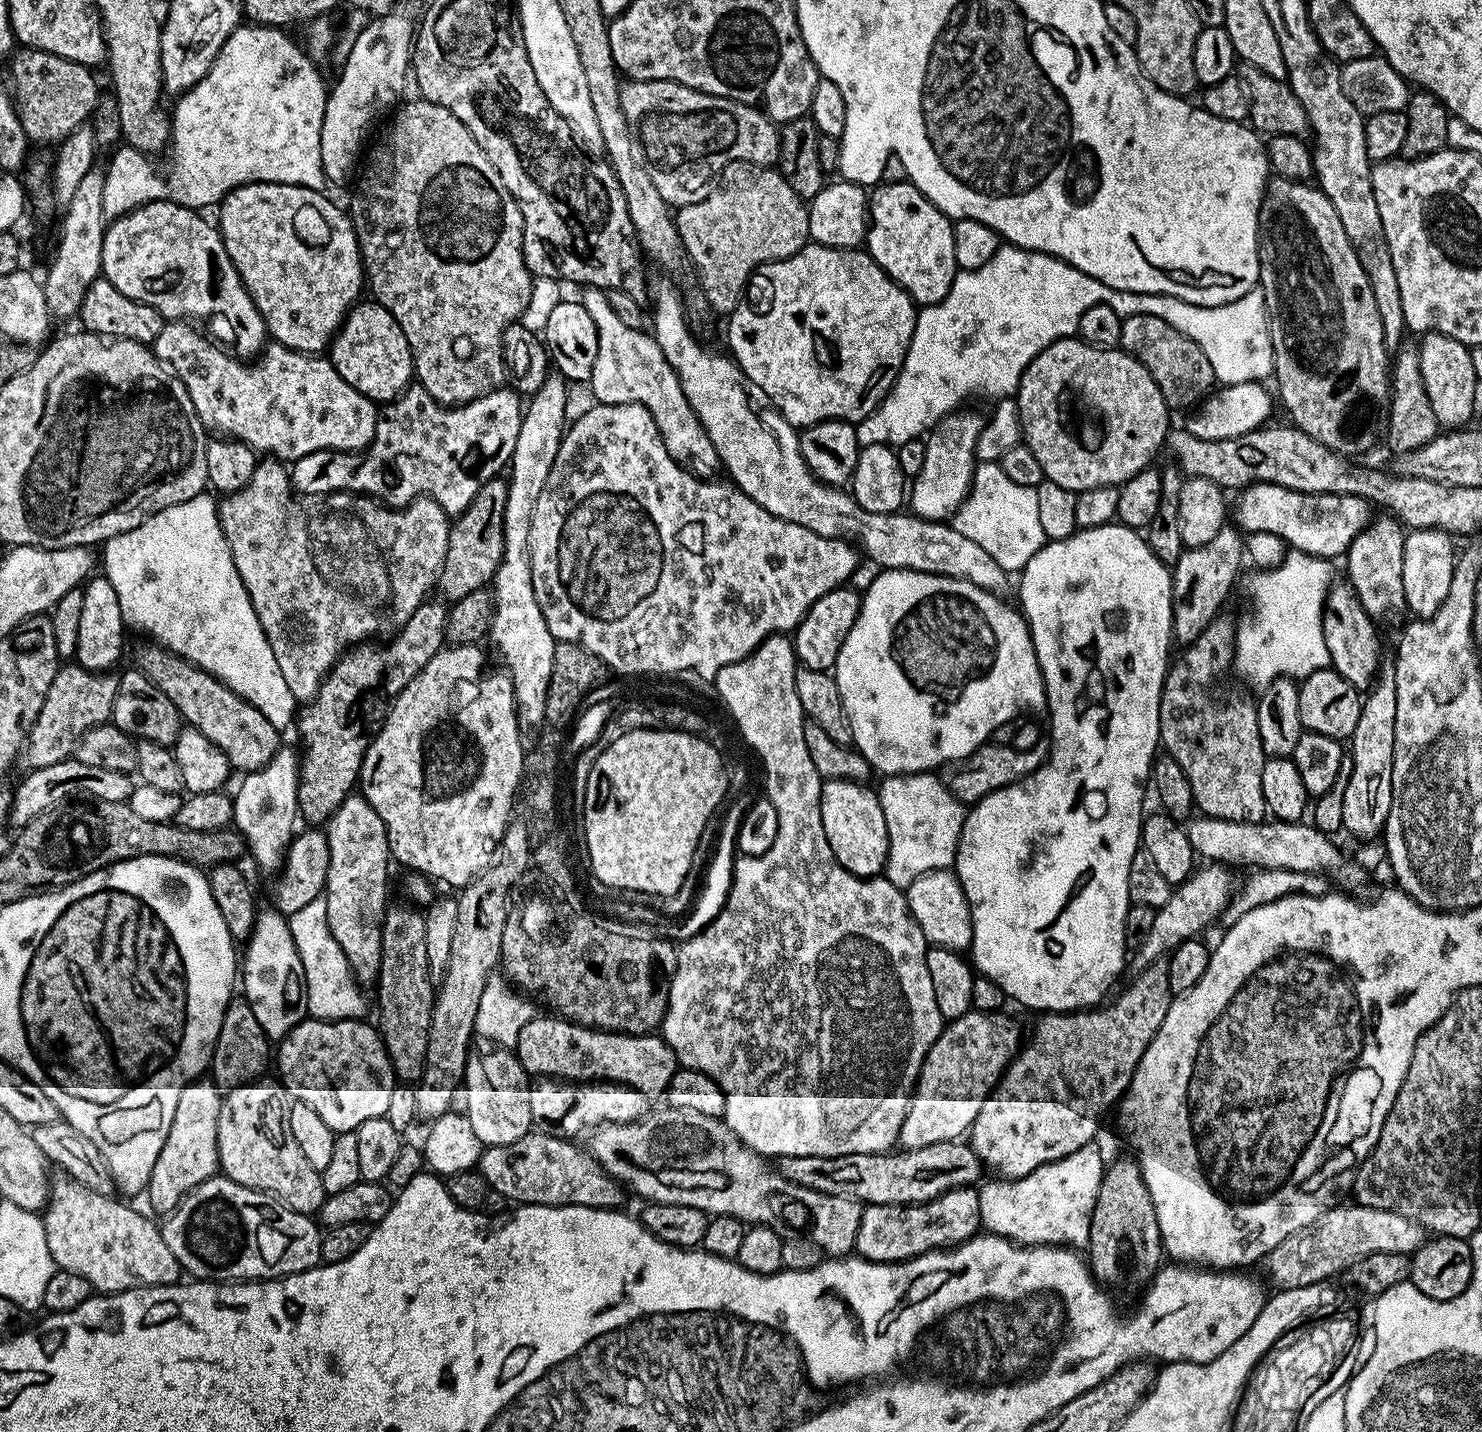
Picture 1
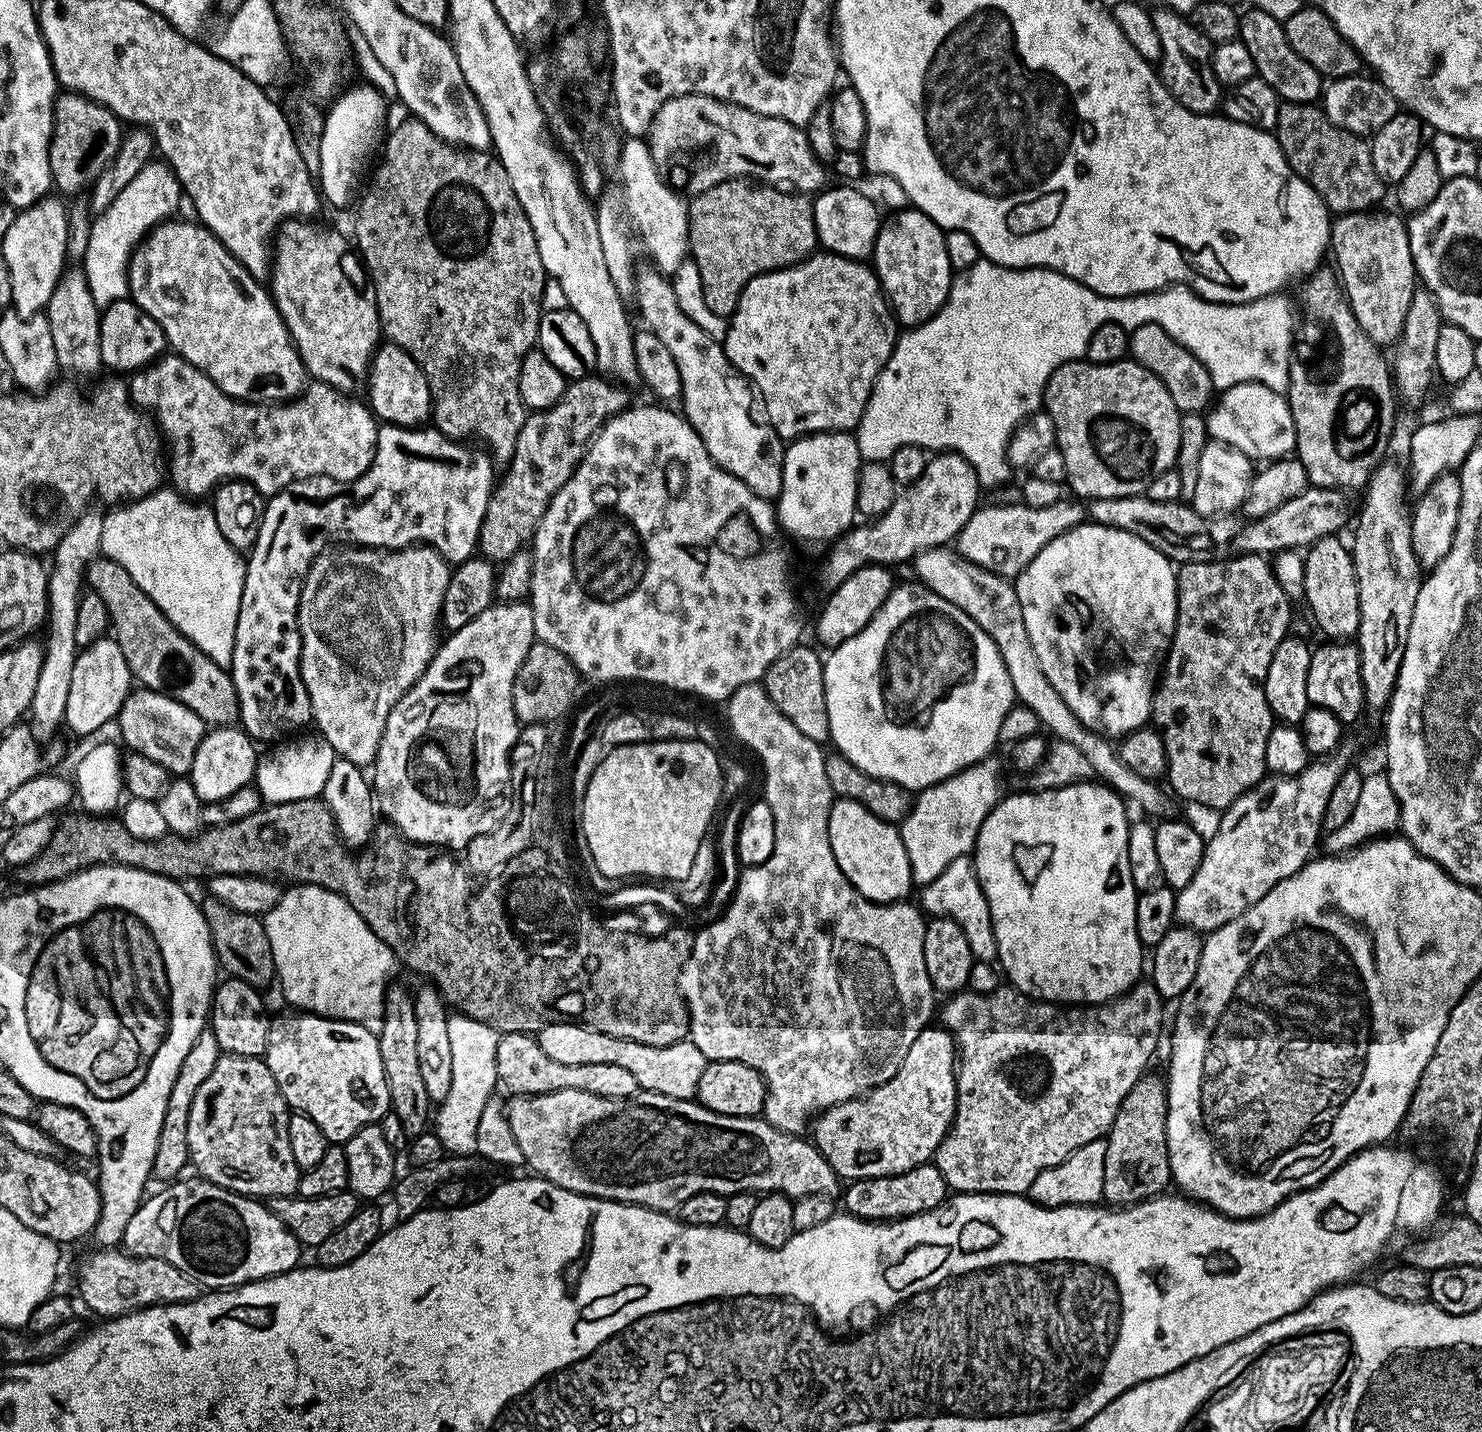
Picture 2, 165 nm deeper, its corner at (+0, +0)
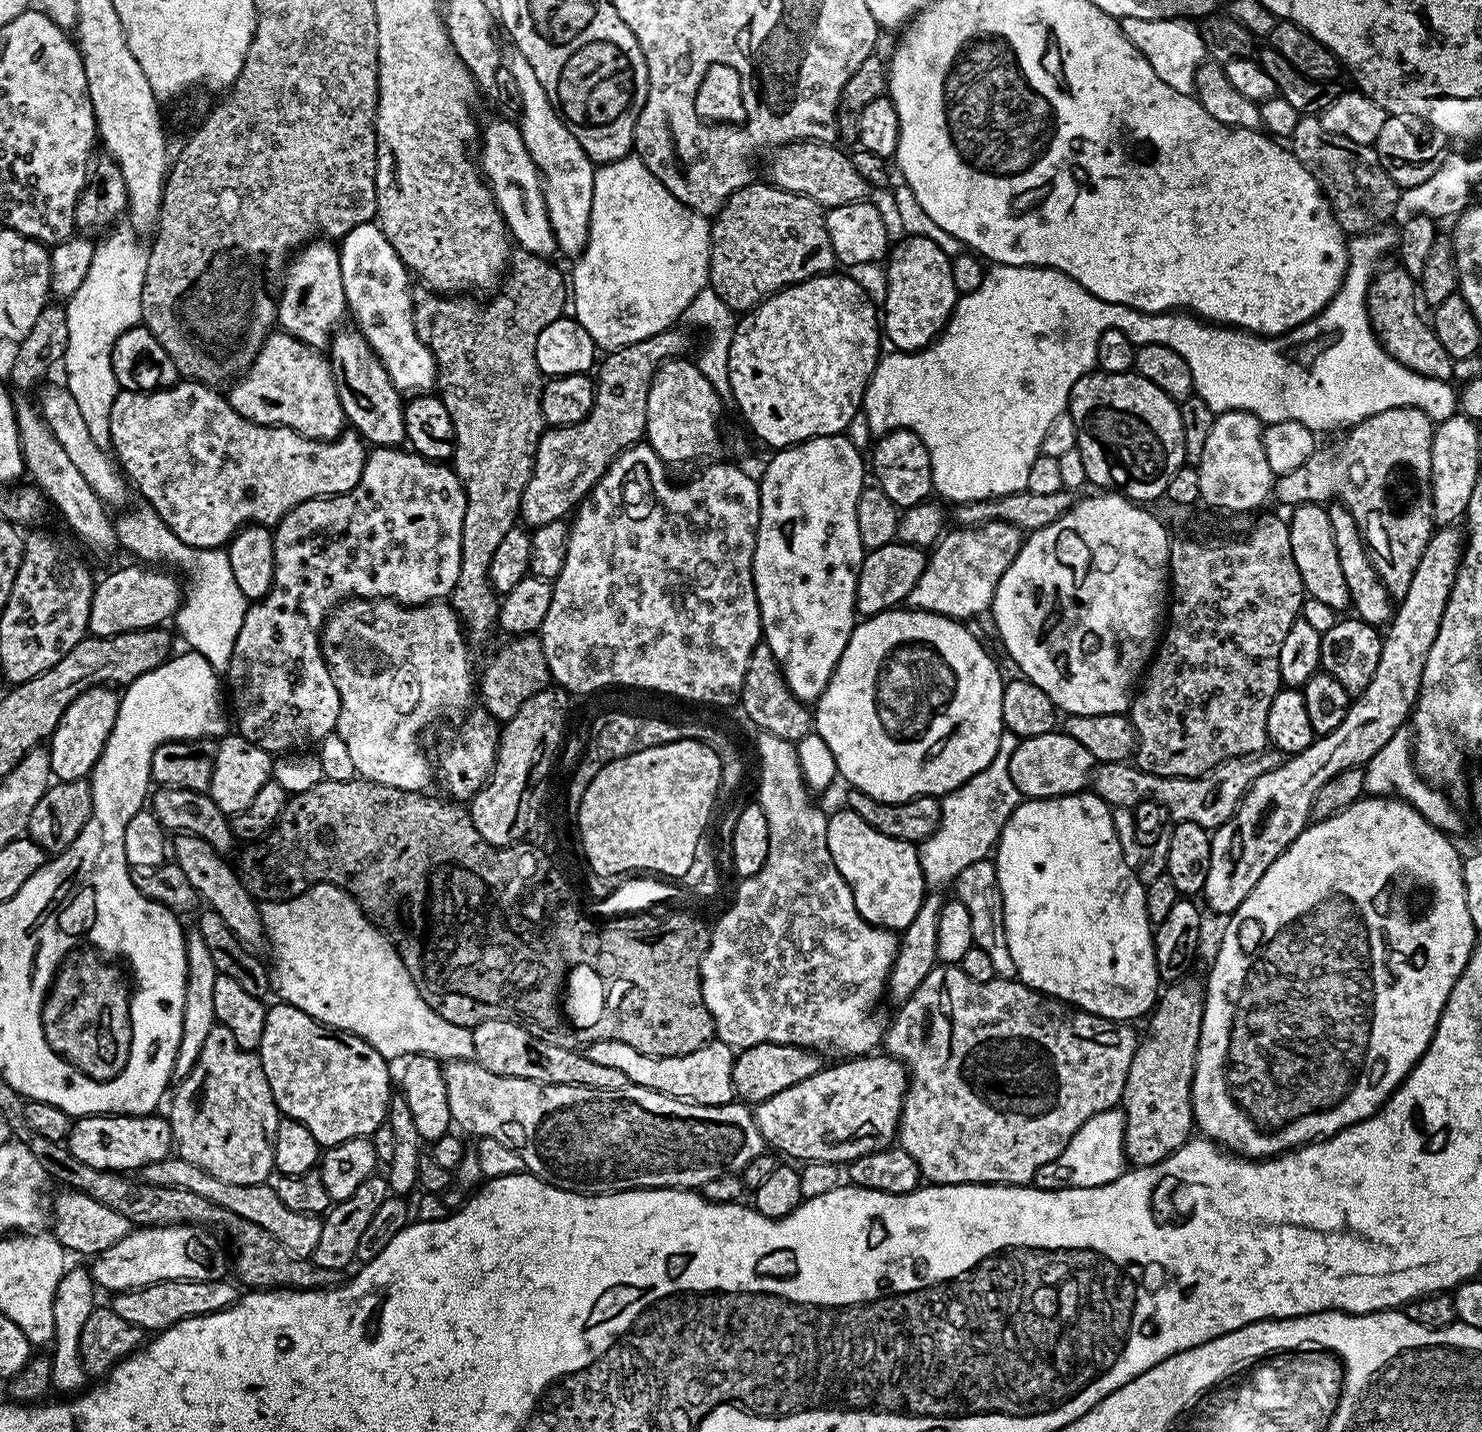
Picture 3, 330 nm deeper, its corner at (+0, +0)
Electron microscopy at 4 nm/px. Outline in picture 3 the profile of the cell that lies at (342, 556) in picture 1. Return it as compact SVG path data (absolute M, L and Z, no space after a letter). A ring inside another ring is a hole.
M353 598L337 604L328 613L328 618L324 622L324 630L320 633L320 649L324 651L324 661L327 662L328 669L336 680L340 694L340 713L338 714L335 735L340 736L342 742L346 742L346 746L350 750L350 758L354 761L354 770L357 777L373 780L382 786L401 788L407 792L424 792L427 789L427 784L434 780L433 765L430 763L430 760L427 760L420 753L420 744L416 739L419 738L420 731L431 720L438 719L443 712L452 712L455 708L466 707L468 699L474 696L474 672L472 676L472 668L468 665L468 644L464 641L464 636L466 637L466 632L462 627L462 621L456 615L456 611L453 610L451 603L448 602L433 602L409 606L400 604L396 600L362 600Z

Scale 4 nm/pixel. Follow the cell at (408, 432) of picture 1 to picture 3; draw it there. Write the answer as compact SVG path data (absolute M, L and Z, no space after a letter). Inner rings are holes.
M373 447L367 453L362 478L349 492L341 496L320 496L317 500L307 500L294 510L290 510L274 528L274 582L272 589L262 599L249 603L246 614L242 618L242 630L238 630L238 638L234 642L234 654L230 658L230 666L226 673L226 688L232 691L232 704L236 707L236 720L240 723L239 735L245 736L270 754L288 754L293 750L304 750L307 744L319 745L327 736L333 735L340 713L340 694L336 680L324 661L324 651L320 649L320 633L324 630L324 622L328 613L337 604L359 598L362 600L396 600L400 604L415 606L443 601L451 597L460 573L462 558L462 518L466 514L466 494L455 471L447 463L428 460L417 452L405 450L403 447Z

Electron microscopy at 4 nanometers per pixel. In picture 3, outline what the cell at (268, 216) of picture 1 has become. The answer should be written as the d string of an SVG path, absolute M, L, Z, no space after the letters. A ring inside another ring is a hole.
M359 330L344 331L337 331L330 341L330 363L345 421L369 445L377 448L403 445L406 440L406 426L400 389L394 386L390 374L386 374L382 362L374 354L364 335Z

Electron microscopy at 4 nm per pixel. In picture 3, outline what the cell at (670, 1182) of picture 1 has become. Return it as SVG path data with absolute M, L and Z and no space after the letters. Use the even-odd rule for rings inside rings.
M454 1060L443 1065L444 1077L446 1078L446 1096L450 1098L450 1114L452 1115L453 1125L458 1129L465 1128L466 1131L472 1135L472 1138L479 1138L485 1136L486 1138L494 1138L498 1142L502 1142L502 1146L506 1146L510 1150L514 1150L522 1158L525 1169L531 1175L537 1176L540 1180L545 1180L548 1184L558 1186L562 1190L567 1192L583 1192L585 1196L609 1196L611 1192L629 1192L630 1190L642 1190L643 1188L686 1188L689 1190L699 1190L706 1182L710 1182L710 1178L718 1178L724 1172L734 1172L737 1174L743 1173L744 1167L753 1160L758 1158L766 1151L766 1145L762 1134L758 1130L754 1119L754 1112L747 1103L733 1102L731 1104L697 1104L695 1102L689 1102L683 1098L677 1098L675 1096L667 1096L665 1092L655 1092L649 1088L640 1088L637 1084L628 1083L625 1088L619 1088L618 1090L602 1090L601 1088L583 1088L577 1084L543 1084L537 1080L527 1080L526 1078L514 1078L513 1076L499 1076L494 1074L490 1070L486 1070L480 1064L473 1062L472 1060Z

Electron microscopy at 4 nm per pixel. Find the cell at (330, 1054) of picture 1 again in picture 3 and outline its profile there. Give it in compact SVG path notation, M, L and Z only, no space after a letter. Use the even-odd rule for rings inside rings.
M276 1002L276 1005L271 1005L268 1008L266 1026L262 1030L262 1042L258 1049L258 1055L262 1062L262 1070L266 1074L266 1082L270 1082L270 1090L274 1094L276 1107L280 1109L287 1119L302 1122L302 1126L306 1126L306 1130L310 1130L310 1134L314 1134L314 1138L321 1146L341 1144L350 1138L358 1138L359 1136L371 1137L372 1133L378 1130L378 1126L387 1121L388 1101L394 1095L394 1084L393 1081L392 1084L388 1081L388 1064L384 1061L385 1053L379 1048L370 1046L365 1040L358 1038L354 1033L337 1032L336 1029L328 1027L327 1024L320 1024L314 1018L310 1018L310 1014L306 1014L294 1006L283 1002Z

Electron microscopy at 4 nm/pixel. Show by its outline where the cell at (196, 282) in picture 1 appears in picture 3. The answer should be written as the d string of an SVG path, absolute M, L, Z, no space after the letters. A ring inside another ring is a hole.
M283 330L269 332L264 345L260 347L256 361L227 389L226 395L230 406L238 410L242 418L252 420L255 424L276 424L280 428L289 428L315 440L335 440L345 431L346 421L342 402L338 400L338 386L334 382L331 363L320 356L323 355L317 349L296 340Z

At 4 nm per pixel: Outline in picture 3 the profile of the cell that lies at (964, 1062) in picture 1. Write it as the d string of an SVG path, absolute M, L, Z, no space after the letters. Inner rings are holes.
M887 1054L832 1063L836 1064L821 1067L810 1078L755 1105L754 1119L765 1145L785 1152L789 1161L847 1166L854 1158L893 1147L897 1139L904 1093L910 1087L909 1069Z

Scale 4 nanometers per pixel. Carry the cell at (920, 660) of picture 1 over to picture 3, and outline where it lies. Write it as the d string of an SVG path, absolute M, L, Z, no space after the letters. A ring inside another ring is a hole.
M897 606L880 612L876 616L861 619L856 629L850 634L850 642L846 642L846 650L842 650L842 658L826 686L814 704L814 731L830 746L830 754L834 754L837 773L857 792L870 794L870 798L881 800L884 804L901 804L913 800L915 796L935 796L943 798L953 792L958 786L965 784L974 774L986 770L998 754L1000 735L1006 731L1002 722L1002 690L1006 683L1005 677L1000 677L992 656L976 641L972 632L967 632L961 621L950 616L923 612L920 608Z

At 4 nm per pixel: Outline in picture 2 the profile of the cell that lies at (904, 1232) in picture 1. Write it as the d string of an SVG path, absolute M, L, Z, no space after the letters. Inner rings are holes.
M935 1163L919 1164L902 1174L862 1178L851 1181L844 1192L842 1208L847 1215L857 1216L860 1220L887 1222L901 1220L907 1216L920 1216L926 1210L934 1210L949 1199L950 1189L946 1178L936 1169Z

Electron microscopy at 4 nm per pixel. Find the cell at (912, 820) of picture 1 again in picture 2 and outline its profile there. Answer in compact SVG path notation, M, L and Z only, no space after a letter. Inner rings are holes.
M985 758L931 784L911 801L908 815L899 825L900 837L910 858L913 885L929 884L954 858L968 856L975 849L976 835L990 810L1002 799L1000 764Z

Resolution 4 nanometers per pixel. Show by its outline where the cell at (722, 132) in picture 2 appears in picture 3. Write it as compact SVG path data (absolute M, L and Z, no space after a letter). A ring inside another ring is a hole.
M798 140L794 144L782 144L775 149L772 161L768 164L767 179L777 188L787 192L797 192L809 196L827 210L853 204L869 195L868 183L854 170L851 155L836 148L835 143L822 144L819 140Z

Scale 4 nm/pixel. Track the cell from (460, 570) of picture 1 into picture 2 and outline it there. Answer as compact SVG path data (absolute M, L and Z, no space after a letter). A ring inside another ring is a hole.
M603 375L584 376L571 381L564 397L554 406L525 415L514 454L506 464L508 470L495 485L480 527L478 552L483 559L503 562L531 541L542 514L546 514L554 494L574 474L593 436L610 417L629 407L630 400L623 391L627 392Z

